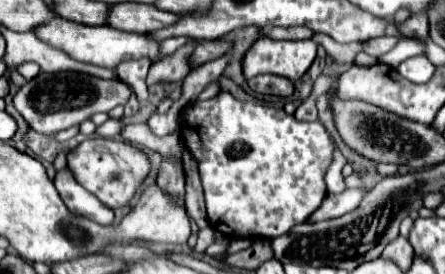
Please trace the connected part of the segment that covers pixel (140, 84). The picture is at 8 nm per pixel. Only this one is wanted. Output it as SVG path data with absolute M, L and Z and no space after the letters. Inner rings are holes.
M149 58L121 62L119 68L115 68L115 72L117 70L119 70L119 80L125 82L125 84L129 84L137 92L137 98L139 100L147 98L145 78L147 78L147 72L149 72Z

